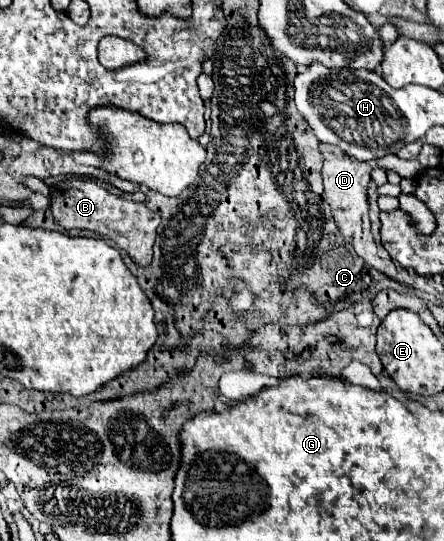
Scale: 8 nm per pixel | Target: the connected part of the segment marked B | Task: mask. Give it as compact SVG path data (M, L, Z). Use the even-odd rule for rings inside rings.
M66 179L52 187L52 205L50 211L54 219L64 229L92 229L102 237L108 237L118 247L128 251L128 255L140 265L148 267L152 263L152 245L156 239L156 229L160 225L160 215L148 209L144 203L128 201L116 197L96 185L94 181L84 179Z

